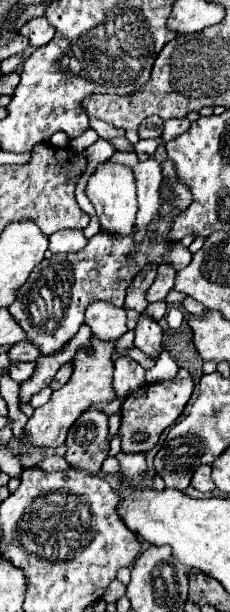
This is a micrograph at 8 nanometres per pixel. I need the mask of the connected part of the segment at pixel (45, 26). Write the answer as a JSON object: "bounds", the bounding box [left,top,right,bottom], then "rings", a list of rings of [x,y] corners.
{"bounds":[19,16,55,48],"rings":[[[39,16],[39,18],[29,20],[29,22],[19,30],[19,34],[27,36],[27,38],[29,38],[29,44],[31,44],[33,48],[39,48],[39,46],[47,44],[47,42],[53,38],[55,28],[47,22],[45,16]]]}

